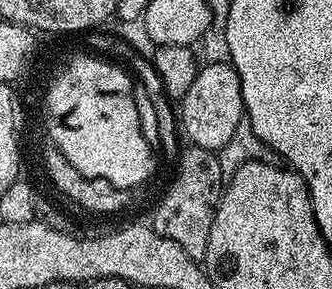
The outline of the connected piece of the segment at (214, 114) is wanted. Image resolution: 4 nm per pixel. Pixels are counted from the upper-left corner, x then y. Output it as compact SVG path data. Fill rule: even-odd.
M205 62L198 77L194 77L190 84L186 97L178 103L178 123L182 128L183 138L191 146L219 153L245 119L242 85L231 62Z

